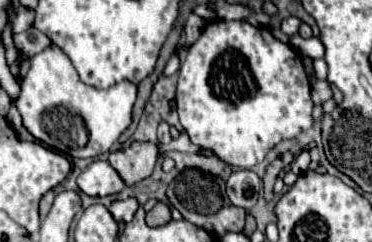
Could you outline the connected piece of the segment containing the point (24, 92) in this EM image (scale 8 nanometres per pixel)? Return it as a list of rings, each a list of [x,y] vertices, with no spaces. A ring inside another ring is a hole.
[[[49,46],[33,56],[31,68],[21,82],[17,108],[23,116],[23,126],[39,142],[65,156],[95,158],[109,152],[117,138],[129,128],[135,96],[137,86],[129,80],[107,90],[83,84],[67,54],[59,46]]]

